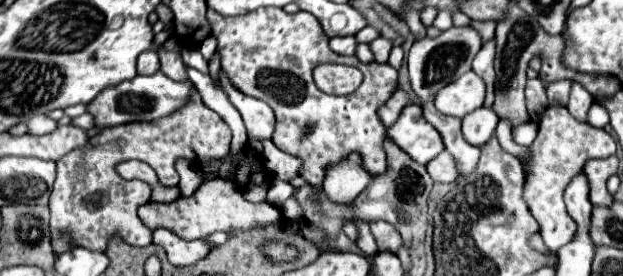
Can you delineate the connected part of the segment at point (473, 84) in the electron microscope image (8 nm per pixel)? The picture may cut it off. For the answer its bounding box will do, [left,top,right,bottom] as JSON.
[435,72,485,118]

